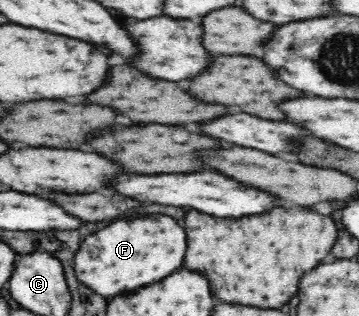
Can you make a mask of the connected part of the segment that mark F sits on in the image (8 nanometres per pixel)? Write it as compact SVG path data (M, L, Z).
M169 216L119 220L93 236L85 238L81 248L75 252L73 268L81 284L87 284L99 296L123 296L147 284L153 284L183 264L185 232Z

